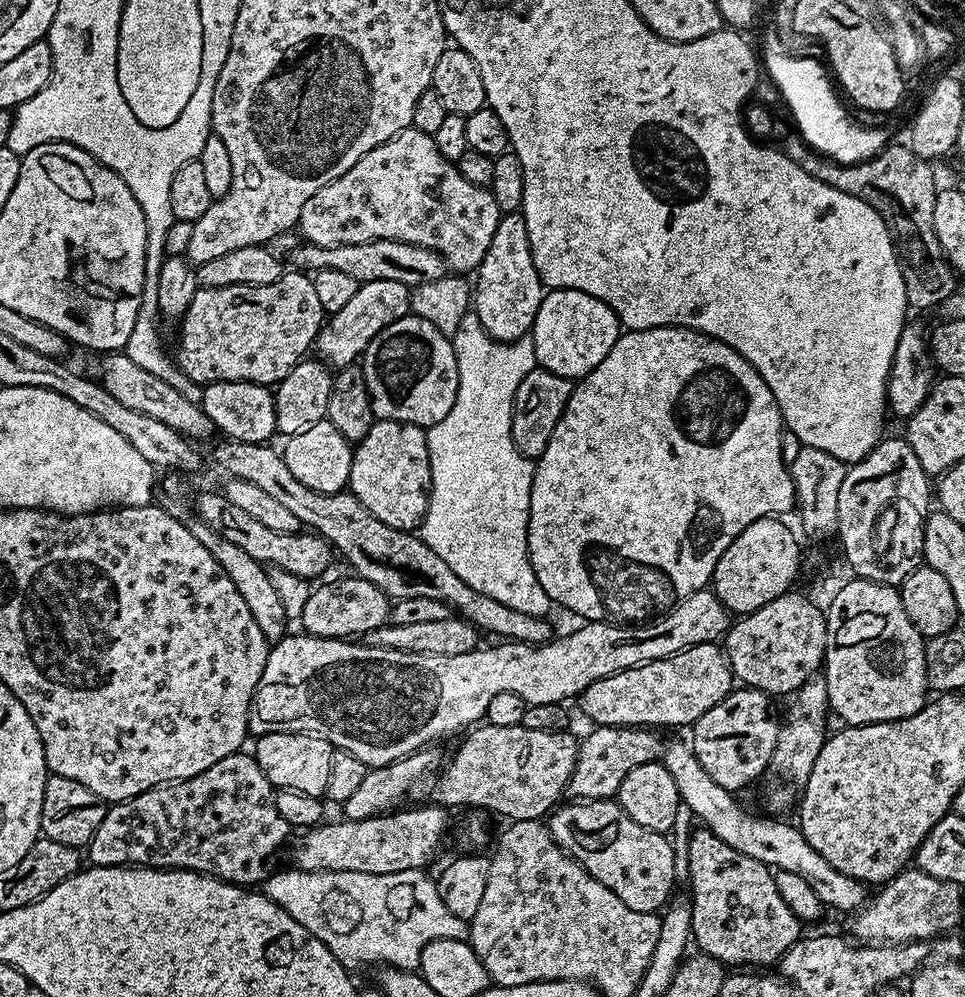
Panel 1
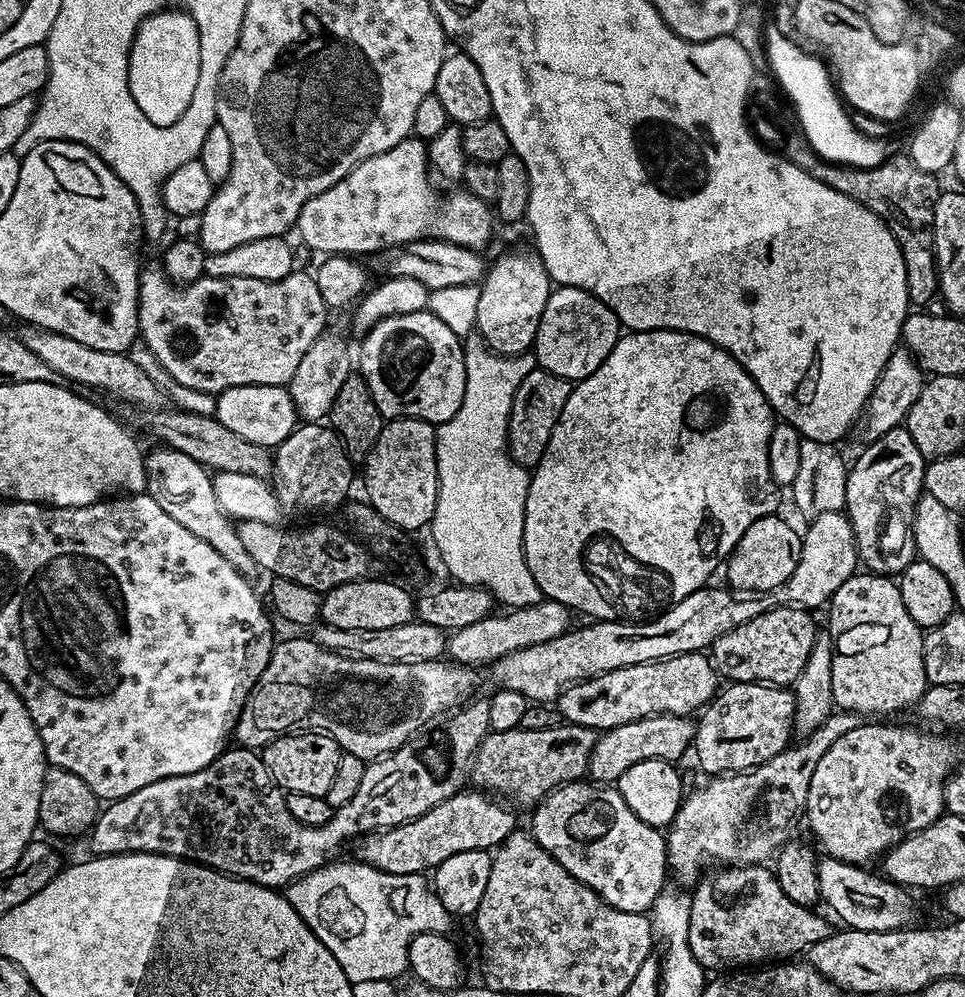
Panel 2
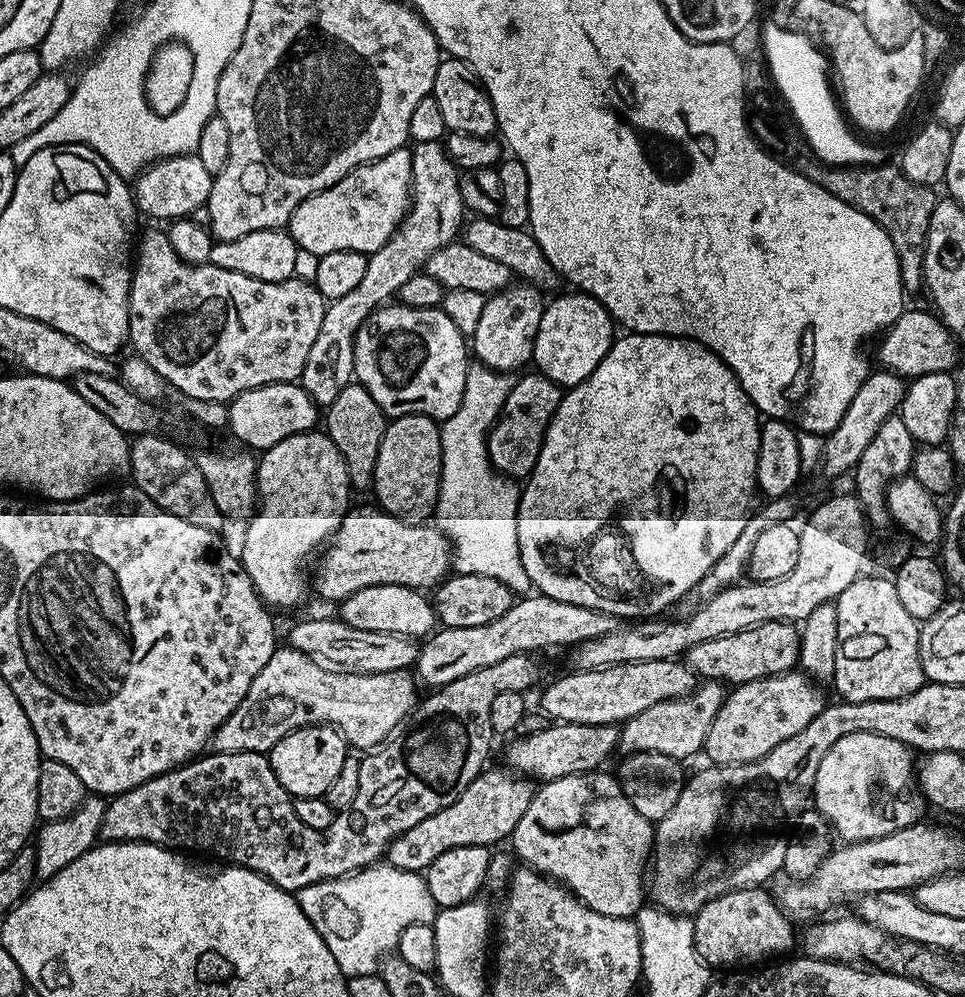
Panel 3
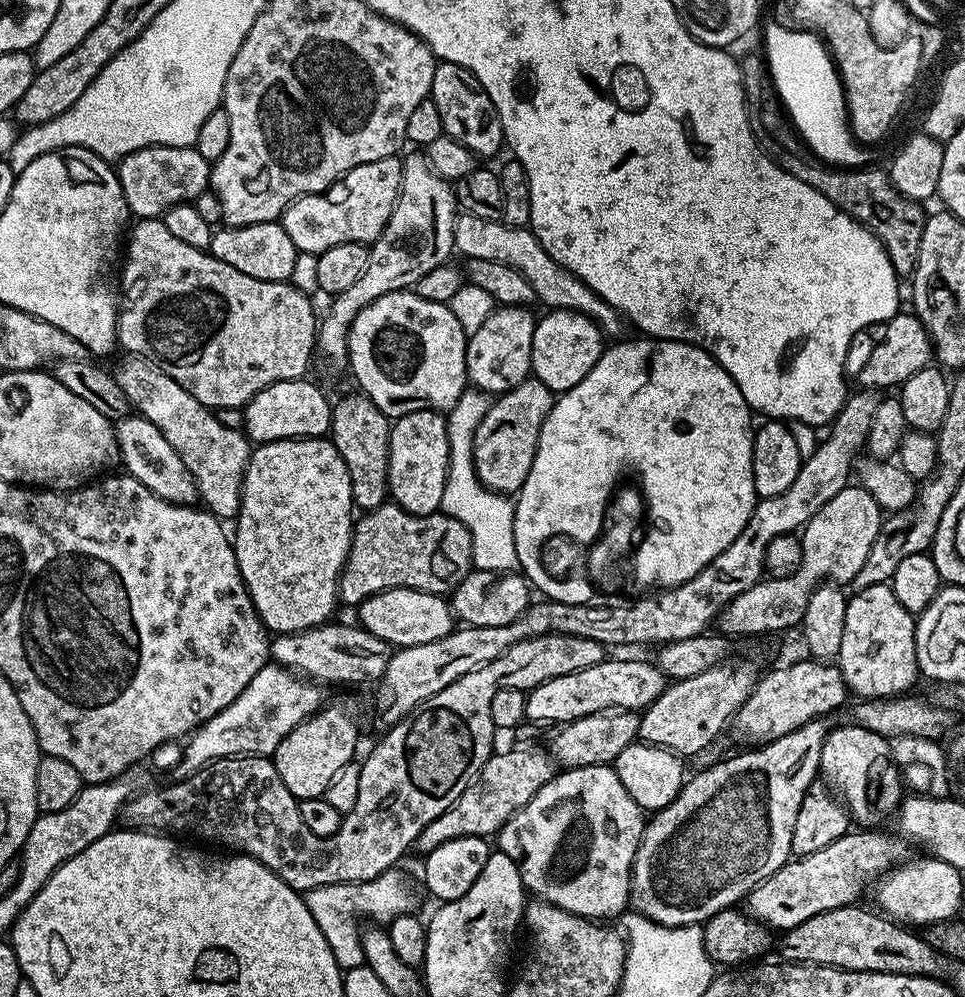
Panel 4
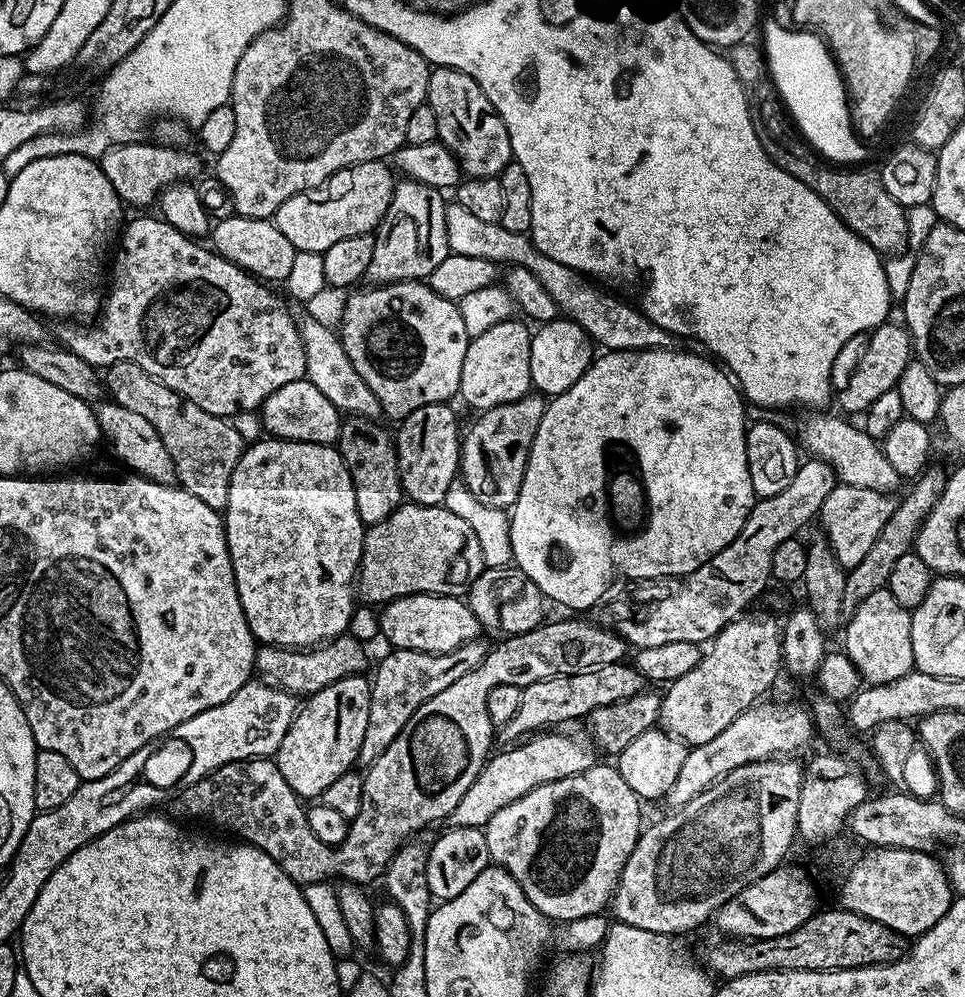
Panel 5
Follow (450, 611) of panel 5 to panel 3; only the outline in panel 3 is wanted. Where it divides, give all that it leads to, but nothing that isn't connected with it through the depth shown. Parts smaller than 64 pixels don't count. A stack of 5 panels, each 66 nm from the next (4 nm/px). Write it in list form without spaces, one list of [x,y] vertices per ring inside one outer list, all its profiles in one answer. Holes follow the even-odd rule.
[[[366,586],[366,590],[358,590],[356,594],[350,594],[350,598],[339,601],[338,616],[346,622],[346,626],[354,626],[354,630],[374,630],[378,634],[398,634],[413,638],[427,637],[438,624],[433,601],[423,591],[406,586]]]

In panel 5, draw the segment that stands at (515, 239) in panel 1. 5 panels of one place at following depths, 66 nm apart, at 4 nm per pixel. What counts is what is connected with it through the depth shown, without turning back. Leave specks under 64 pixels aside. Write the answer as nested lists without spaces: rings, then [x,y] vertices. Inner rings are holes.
[[[519,319],[498,322],[498,326],[490,326],[490,330],[469,339],[466,358],[462,358],[462,378],[458,396],[470,407],[476,408],[477,413],[485,412],[494,406],[506,406],[506,402],[518,402],[518,398],[533,391],[530,378],[533,329],[523,319]]]

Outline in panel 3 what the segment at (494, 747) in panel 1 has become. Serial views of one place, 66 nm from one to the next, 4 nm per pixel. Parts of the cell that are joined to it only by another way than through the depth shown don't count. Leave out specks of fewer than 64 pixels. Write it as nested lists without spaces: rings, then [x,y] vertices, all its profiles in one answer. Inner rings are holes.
[[[555,723],[548,728],[532,732],[508,748],[507,767],[526,773],[540,782],[578,773],[597,771],[619,745],[619,727],[612,724]]]

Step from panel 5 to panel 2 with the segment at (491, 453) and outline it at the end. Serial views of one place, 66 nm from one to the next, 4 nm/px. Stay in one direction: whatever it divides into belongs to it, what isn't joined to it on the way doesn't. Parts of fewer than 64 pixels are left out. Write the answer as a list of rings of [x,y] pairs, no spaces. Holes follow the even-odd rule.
[[[539,366],[522,378],[522,386],[518,386],[514,394],[508,415],[508,453],[514,462],[523,468],[535,469],[550,442],[550,434],[554,434],[562,406],[566,406],[566,398],[570,398],[573,387],[573,381],[558,374],[550,374]]]

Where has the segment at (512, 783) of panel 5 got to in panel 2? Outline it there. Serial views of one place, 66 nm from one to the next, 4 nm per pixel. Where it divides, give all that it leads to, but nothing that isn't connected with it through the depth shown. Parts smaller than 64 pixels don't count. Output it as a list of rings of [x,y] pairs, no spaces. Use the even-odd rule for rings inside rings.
[[[483,790],[471,791],[455,792],[446,798],[446,802],[410,822],[363,837],[359,841],[359,863],[369,864],[390,874],[428,874],[446,862],[446,858],[454,858],[454,854],[479,848],[499,848],[507,836],[518,828],[516,816],[511,812],[513,809]]]

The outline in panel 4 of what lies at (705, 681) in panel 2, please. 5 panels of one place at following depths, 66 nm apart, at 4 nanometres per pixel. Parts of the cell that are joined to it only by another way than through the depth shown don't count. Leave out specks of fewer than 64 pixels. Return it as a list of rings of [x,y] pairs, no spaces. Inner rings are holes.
[[[606,658],[594,666],[586,666],[586,670],[562,674],[562,678],[550,678],[535,685],[527,693],[526,717],[529,721],[545,720],[553,726],[563,726],[583,716],[609,710],[643,710],[663,694],[665,687],[664,672],[655,663]]]

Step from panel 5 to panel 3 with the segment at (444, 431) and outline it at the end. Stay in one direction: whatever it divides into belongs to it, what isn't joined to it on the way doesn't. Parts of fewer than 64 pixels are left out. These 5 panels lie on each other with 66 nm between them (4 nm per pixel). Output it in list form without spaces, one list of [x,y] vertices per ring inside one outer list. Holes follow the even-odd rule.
[[[397,416],[387,421],[371,486],[371,491],[376,492],[375,503],[383,511],[409,522],[420,522],[433,515],[440,498],[440,429],[441,425],[428,416]]]

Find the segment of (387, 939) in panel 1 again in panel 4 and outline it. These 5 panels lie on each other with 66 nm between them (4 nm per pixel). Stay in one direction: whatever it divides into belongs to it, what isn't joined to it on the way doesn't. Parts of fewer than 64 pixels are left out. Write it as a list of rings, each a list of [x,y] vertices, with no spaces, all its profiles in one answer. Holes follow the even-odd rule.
[[[399,871],[384,872],[378,878],[361,884],[331,884],[318,886],[303,893],[306,906],[322,930],[322,938],[330,946],[337,964],[347,970],[364,964],[364,951],[360,945],[361,925],[356,924],[356,916],[369,916],[369,921],[387,926],[394,918],[409,915],[412,908],[412,888],[399,876]]]

